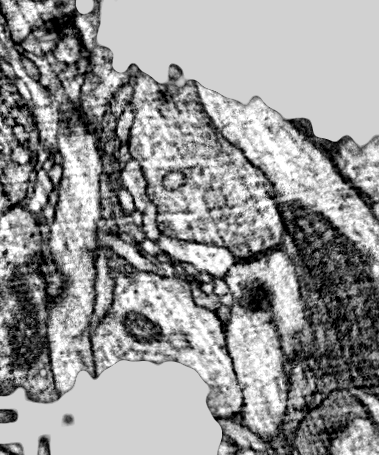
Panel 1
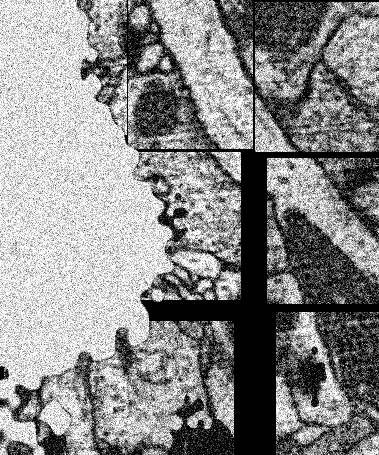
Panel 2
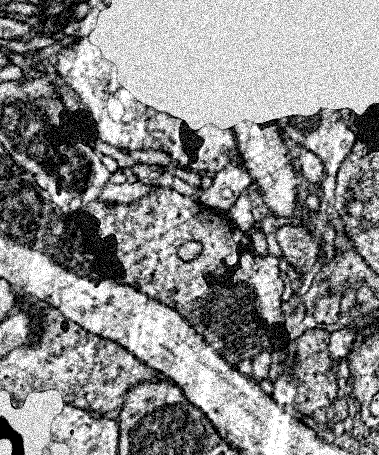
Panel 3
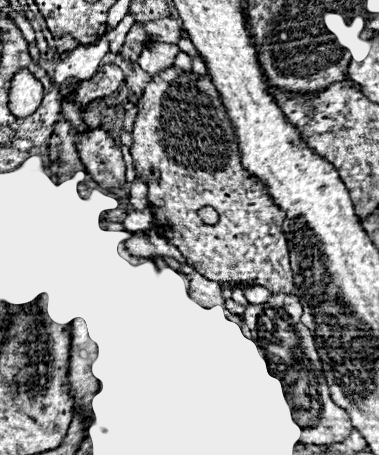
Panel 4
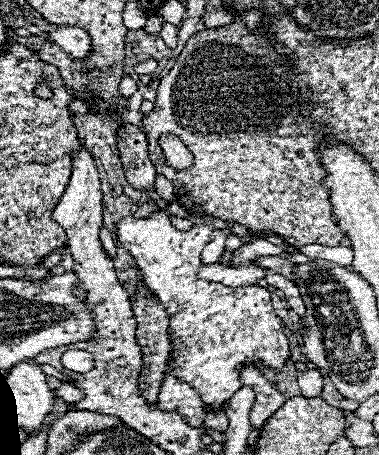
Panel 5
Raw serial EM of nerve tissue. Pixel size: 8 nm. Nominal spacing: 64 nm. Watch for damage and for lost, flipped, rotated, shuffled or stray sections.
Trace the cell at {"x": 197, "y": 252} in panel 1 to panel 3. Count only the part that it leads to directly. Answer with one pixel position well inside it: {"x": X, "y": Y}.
{"x": 124, "y": 193}

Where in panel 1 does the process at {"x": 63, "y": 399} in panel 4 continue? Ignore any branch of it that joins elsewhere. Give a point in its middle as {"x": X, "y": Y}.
{"x": 0, "y": 362}

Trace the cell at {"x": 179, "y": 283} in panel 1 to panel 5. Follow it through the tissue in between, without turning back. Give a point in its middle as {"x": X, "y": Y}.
{"x": 215, "y": 335}

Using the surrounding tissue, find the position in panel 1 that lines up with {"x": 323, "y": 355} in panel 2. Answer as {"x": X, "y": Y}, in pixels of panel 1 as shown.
{"x": 305, "y": 329}

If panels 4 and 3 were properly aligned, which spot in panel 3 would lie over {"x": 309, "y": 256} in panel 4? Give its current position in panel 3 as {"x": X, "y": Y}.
{"x": 71, "y": 252}

